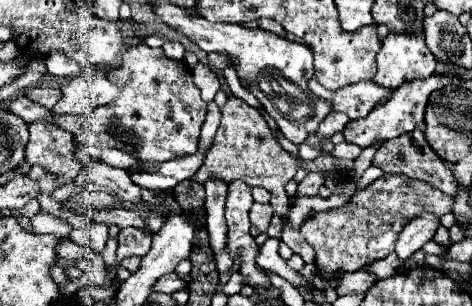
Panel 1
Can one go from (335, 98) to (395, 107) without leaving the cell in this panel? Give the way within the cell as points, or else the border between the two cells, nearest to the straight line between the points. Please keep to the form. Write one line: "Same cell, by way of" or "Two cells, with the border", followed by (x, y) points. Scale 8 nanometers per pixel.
Two cells, with the border (349, 120), (365, 118), (373, 109), (375, 109), (377, 105), (384, 103), (385, 101), (387, 101), (389, 97), (391, 97), (391, 91)

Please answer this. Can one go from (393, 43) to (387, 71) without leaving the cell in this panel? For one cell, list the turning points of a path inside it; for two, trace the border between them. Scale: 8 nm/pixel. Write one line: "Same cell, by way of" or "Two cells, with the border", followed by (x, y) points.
Same cell, by way of (400, 59)

